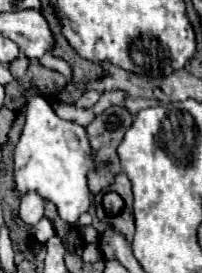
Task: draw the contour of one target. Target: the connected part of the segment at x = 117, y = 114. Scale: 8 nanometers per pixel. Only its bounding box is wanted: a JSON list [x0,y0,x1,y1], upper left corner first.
[86,106,132,194]

